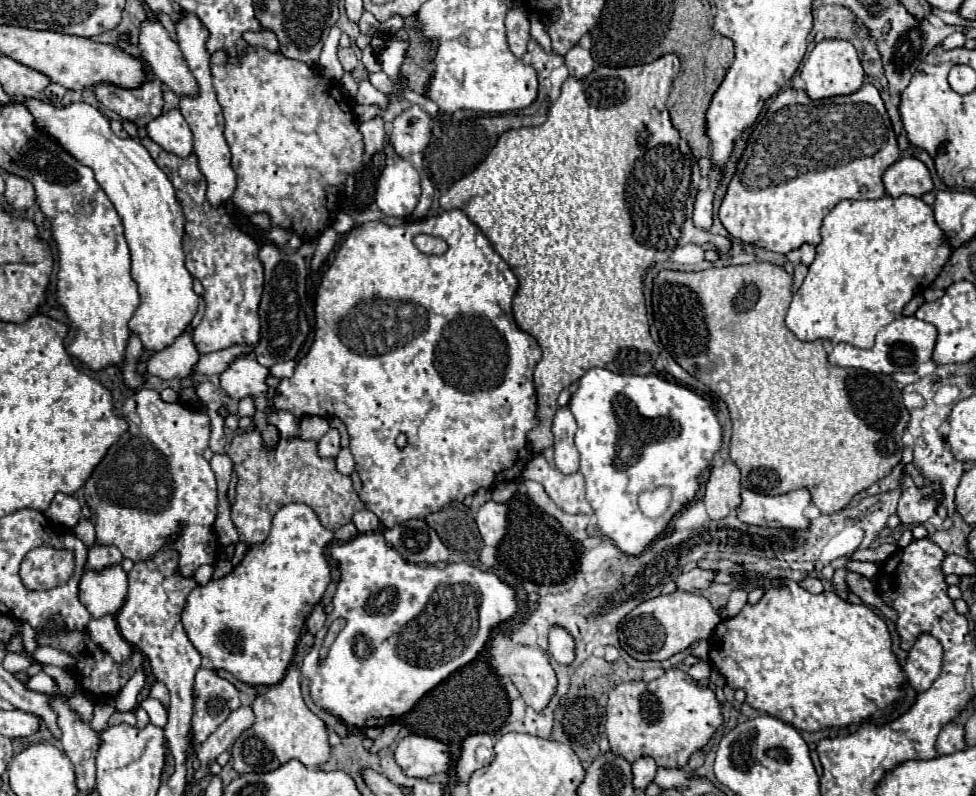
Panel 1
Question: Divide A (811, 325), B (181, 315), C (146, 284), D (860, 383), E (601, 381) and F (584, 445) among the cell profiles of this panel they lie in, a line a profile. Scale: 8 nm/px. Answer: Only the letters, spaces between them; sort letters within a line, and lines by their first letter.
A
B C
D
E F

